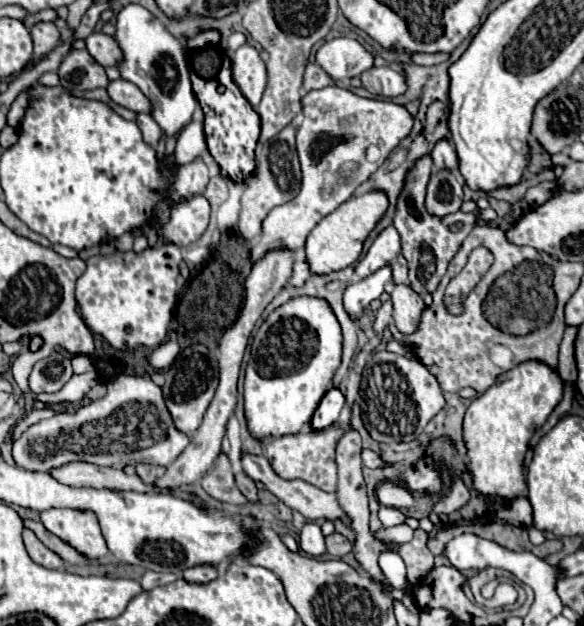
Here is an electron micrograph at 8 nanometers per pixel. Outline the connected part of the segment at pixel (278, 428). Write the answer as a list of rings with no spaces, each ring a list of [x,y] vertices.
[[[294,298],[286,302],[284,306],[276,308],[260,326],[252,340],[252,358],[246,366],[246,378],[244,378],[244,414],[248,422],[248,432],[264,440],[268,436],[288,436],[302,430],[304,424],[312,420],[312,414],[316,412],[320,400],[324,394],[332,388],[332,376],[336,368],[340,366],[340,344],[342,344],[342,332],[340,324],[330,310],[326,300],[320,298]]]

